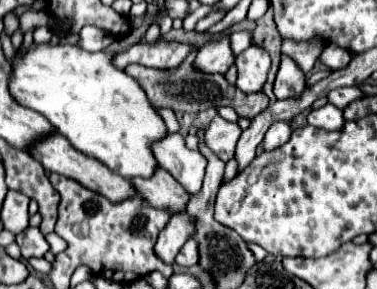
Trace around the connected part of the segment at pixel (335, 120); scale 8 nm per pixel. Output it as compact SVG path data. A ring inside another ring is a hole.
M326 103L320 109L312 109L308 113L308 123L318 127L318 129L326 129L326 131L338 131L344 127L344 117L342 111L336 109L334 105Z

